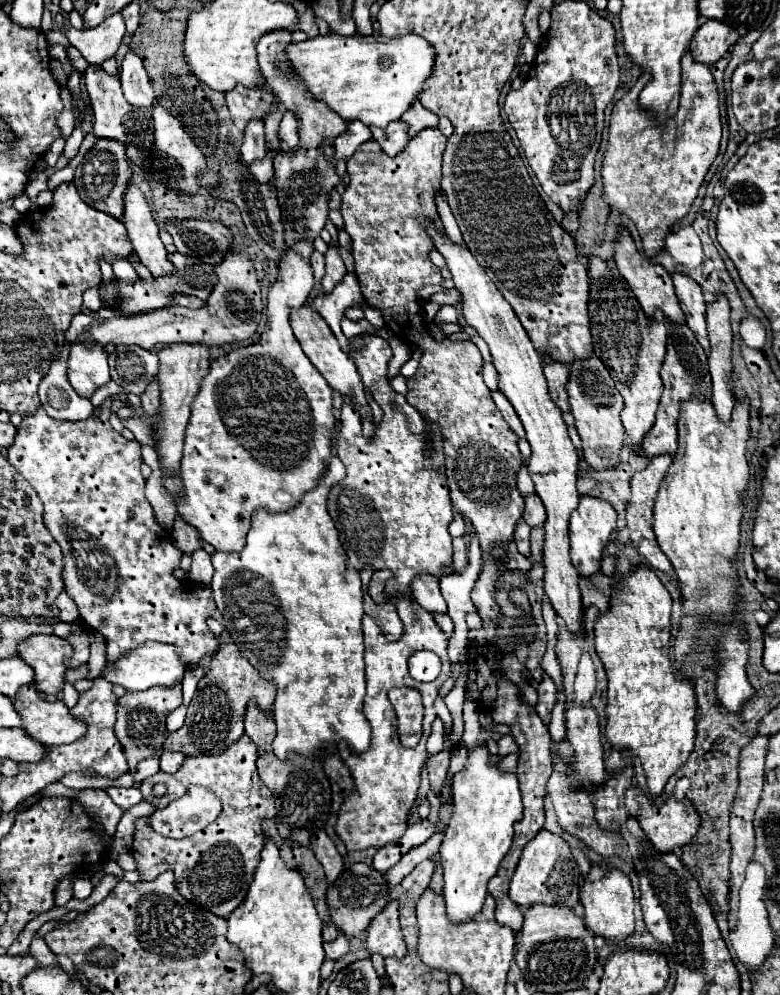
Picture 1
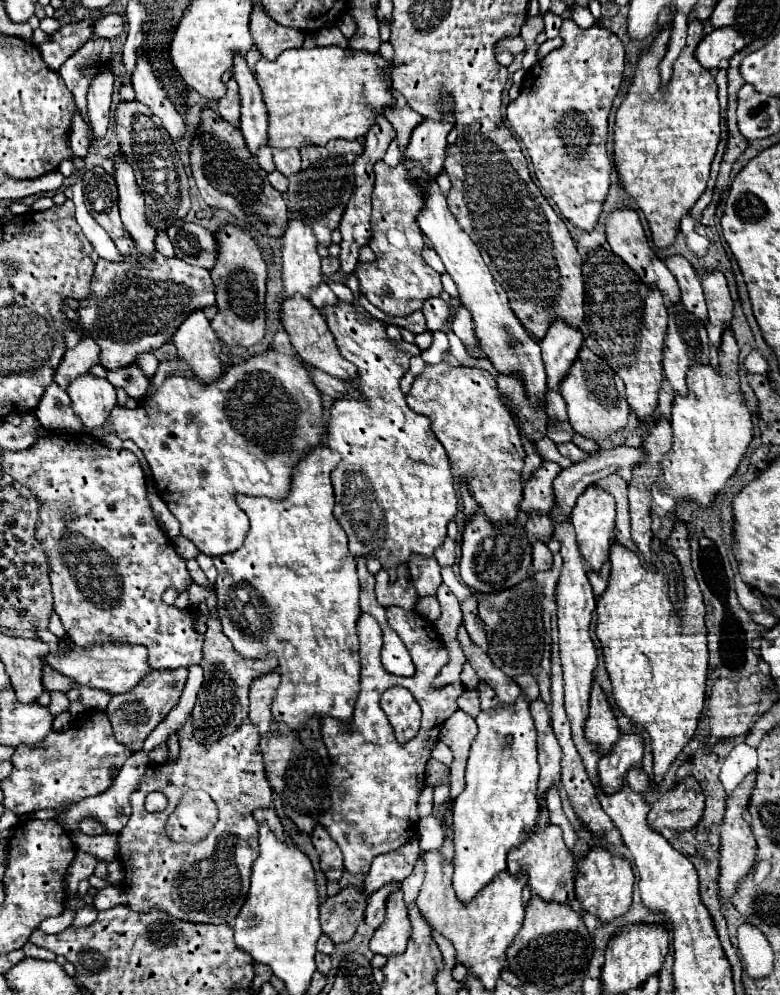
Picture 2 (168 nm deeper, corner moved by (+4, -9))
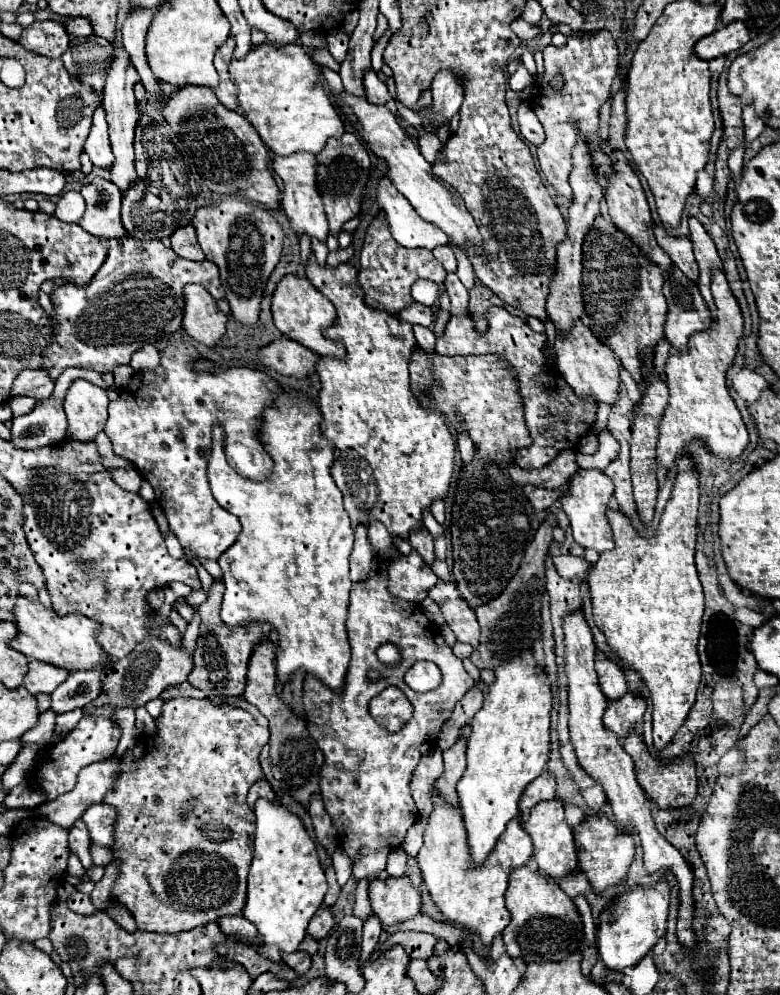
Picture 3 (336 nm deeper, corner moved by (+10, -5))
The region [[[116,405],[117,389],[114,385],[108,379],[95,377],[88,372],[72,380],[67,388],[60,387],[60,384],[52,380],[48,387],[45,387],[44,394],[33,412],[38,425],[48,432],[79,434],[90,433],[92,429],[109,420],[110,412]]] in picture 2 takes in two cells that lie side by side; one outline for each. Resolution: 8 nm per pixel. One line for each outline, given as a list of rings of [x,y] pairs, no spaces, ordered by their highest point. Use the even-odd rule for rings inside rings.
[[[89,372],[72,380],[65,391],[87,433],[109,420],[112,408],[117,405],[117,389],[114,385],[108,379],[95,377]]]
[[[54,380],[45,387],[44,394],[33,412],[37,417],[38,425],[48,432],[65,434],[86,432],[80,417],[74,413],[67,391]]]

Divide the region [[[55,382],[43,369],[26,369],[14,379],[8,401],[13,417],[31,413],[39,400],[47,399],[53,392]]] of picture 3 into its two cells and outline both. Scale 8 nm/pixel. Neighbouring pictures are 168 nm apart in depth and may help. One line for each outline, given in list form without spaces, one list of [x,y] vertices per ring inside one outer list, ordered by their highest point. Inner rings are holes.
[[[26,369],[14,379],[10,397],[33,397],[37,401],[47,399],[53,392],[55,382],[43,369]]]
[[[12,397],[8,401],[14,418],[31,413],[35,409],[37,402],[33,397]]]

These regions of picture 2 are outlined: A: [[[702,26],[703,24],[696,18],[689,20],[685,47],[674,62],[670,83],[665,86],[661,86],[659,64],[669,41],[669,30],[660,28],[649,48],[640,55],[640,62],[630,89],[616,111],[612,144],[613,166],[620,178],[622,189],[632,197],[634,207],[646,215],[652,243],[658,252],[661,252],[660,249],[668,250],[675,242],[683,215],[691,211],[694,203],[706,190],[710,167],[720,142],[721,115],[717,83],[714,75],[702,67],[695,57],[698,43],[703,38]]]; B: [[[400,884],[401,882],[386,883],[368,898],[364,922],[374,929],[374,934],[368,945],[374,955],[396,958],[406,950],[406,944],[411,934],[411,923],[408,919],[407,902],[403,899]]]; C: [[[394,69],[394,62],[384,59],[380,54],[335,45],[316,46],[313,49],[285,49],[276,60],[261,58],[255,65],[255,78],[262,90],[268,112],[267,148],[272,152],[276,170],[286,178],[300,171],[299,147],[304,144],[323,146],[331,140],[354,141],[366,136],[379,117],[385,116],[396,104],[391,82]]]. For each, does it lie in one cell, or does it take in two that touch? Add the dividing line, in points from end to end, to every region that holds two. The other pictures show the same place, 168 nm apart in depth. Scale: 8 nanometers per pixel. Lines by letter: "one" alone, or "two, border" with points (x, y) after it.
A: one
B: two, border (400, 889), (394, 890), (387, 897), (384, 918), (374, 930)
C: two, border (269, 146), (273, 145), (280, 148), (294, 146), (298, 148)

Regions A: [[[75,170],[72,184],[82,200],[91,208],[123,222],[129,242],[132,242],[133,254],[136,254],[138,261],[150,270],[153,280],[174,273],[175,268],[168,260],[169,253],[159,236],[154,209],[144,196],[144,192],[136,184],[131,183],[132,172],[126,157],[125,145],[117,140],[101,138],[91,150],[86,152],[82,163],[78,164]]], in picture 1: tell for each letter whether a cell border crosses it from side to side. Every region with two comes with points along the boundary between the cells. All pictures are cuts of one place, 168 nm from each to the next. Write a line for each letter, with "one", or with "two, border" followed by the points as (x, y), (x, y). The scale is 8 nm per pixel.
A: two, border (130, 183), (123, 192), (121, 219)

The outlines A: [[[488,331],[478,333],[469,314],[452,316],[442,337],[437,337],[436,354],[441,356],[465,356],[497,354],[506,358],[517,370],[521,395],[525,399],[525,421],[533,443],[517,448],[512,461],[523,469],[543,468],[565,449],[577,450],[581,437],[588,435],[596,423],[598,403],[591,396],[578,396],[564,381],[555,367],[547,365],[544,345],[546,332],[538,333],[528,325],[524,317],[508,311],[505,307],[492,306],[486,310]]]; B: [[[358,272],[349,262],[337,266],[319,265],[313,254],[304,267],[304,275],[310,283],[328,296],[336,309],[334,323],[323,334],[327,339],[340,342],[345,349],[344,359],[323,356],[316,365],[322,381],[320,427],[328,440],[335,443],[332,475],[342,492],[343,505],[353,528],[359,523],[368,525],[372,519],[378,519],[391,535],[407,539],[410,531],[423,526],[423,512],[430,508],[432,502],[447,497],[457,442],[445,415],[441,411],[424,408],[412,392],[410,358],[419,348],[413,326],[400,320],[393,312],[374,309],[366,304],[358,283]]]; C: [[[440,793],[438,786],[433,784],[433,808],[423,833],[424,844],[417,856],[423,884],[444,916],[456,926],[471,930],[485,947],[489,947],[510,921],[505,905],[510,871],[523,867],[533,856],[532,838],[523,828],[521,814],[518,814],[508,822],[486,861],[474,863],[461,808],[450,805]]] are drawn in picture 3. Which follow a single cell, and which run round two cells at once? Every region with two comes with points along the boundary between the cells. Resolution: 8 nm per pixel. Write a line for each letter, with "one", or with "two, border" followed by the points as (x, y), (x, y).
A: one
B: one
C: one

